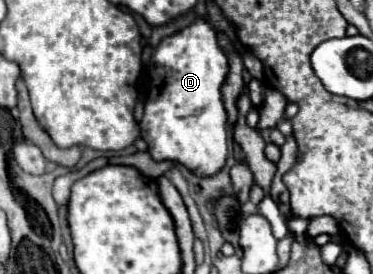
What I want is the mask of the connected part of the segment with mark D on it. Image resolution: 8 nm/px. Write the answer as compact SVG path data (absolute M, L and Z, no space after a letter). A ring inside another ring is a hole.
M195 19L189 27L163 37L151 55L147 69L149 93L141 119L141 137L149 145L149 155L155 161L175 161L197 175L215 175L227 161L227 111L223 107L221 85L229 73L225 49L221 49L217 31L207 19Z

